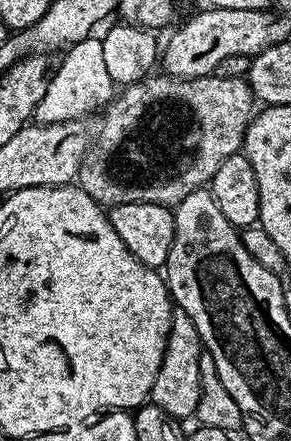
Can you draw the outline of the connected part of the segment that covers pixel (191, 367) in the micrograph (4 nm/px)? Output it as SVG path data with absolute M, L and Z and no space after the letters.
M178 310L172 311L171 329L165 342L165 354L161 358L161 370L157 370L157 378L153 378L149 400L180 422L186 421L186 416L194 417L197 402L201 400L201 354L204 350L204 337L199 335L193 318Z

